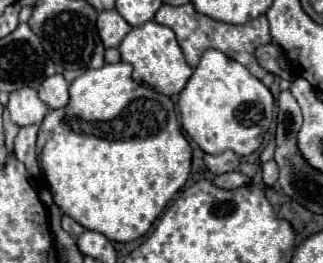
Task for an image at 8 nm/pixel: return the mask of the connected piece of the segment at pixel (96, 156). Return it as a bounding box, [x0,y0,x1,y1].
[38,63,192,243]

